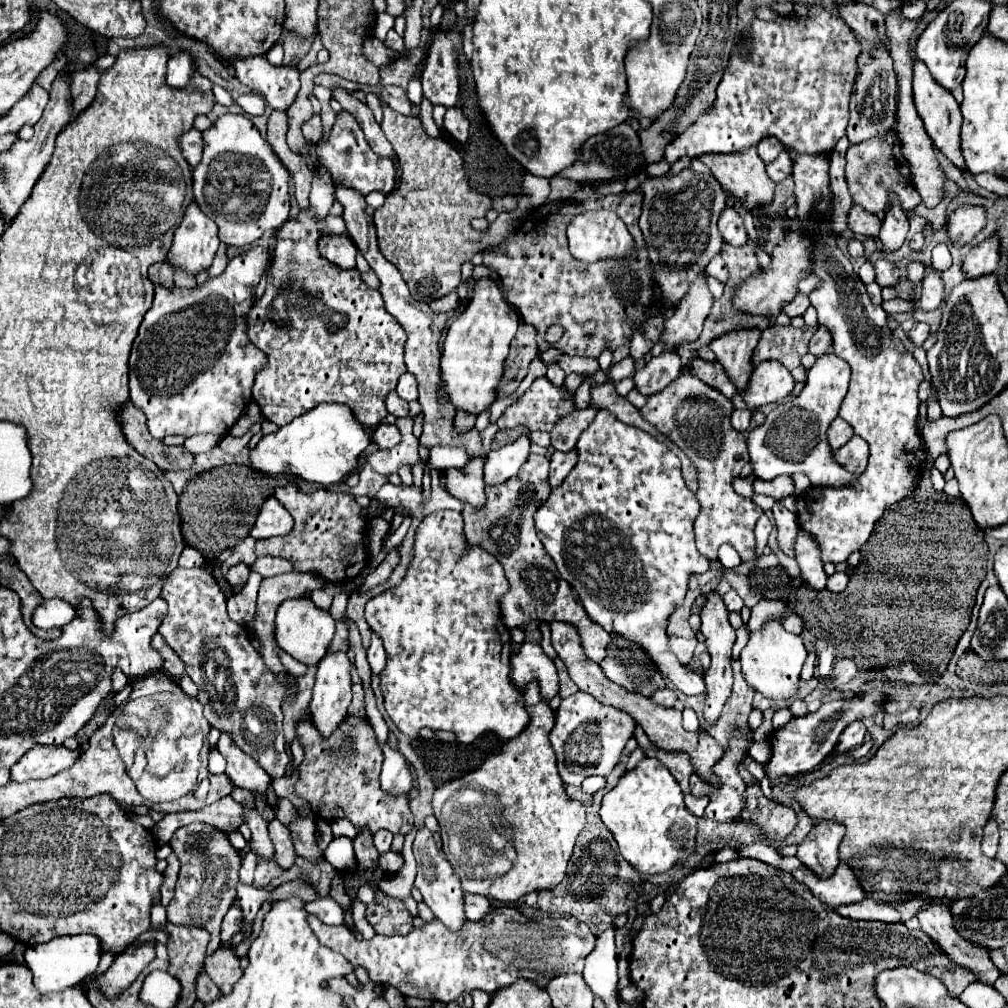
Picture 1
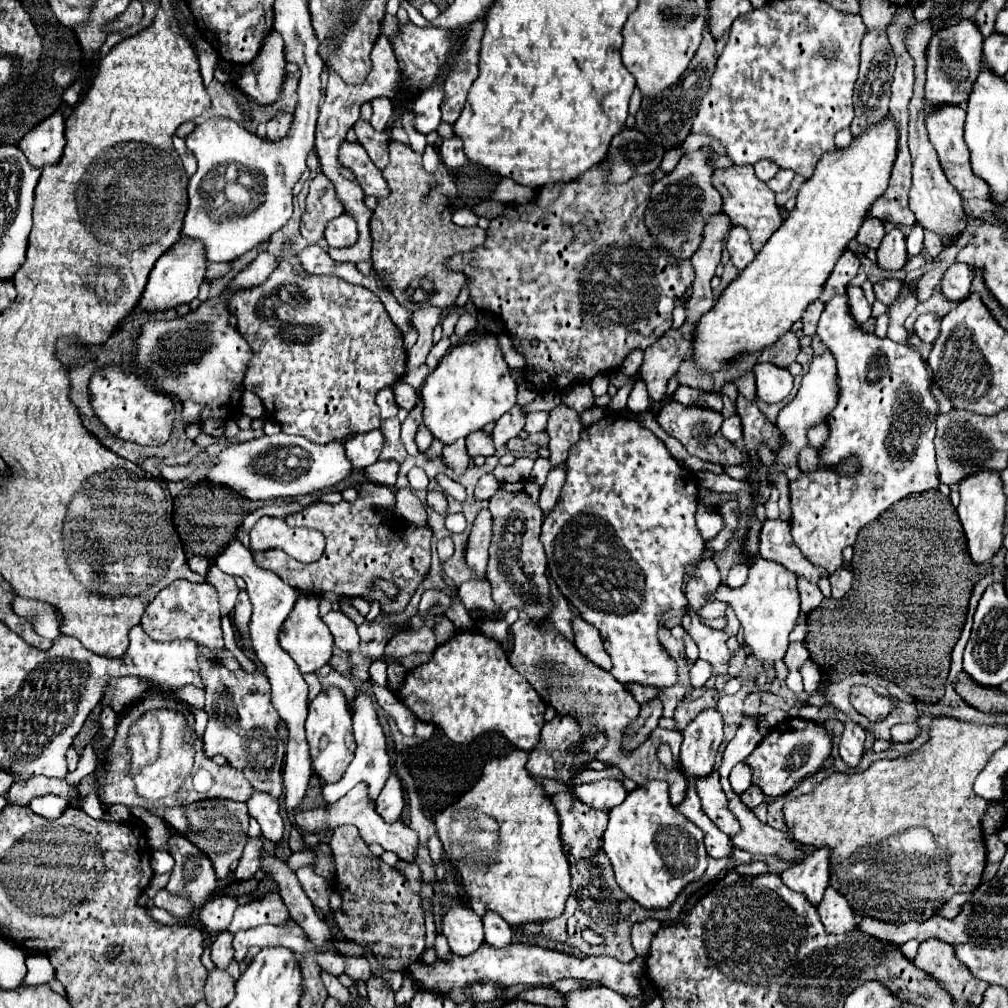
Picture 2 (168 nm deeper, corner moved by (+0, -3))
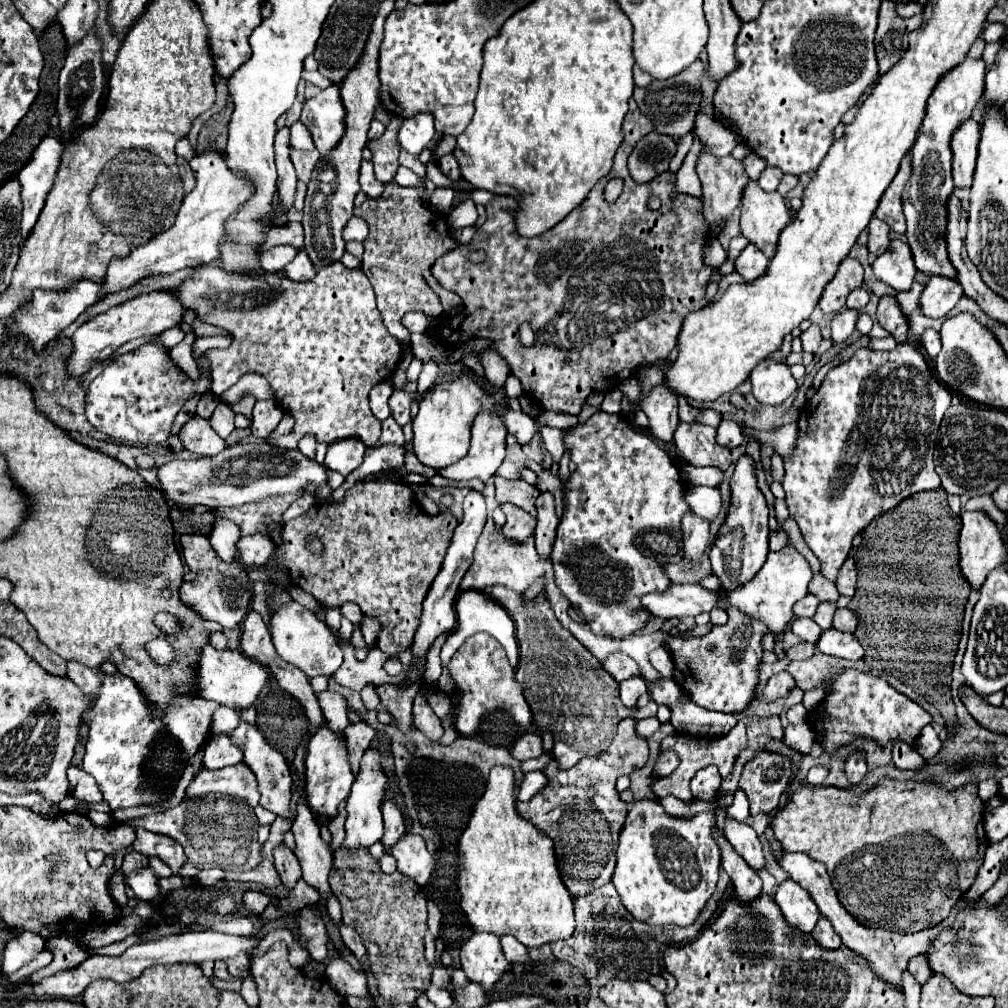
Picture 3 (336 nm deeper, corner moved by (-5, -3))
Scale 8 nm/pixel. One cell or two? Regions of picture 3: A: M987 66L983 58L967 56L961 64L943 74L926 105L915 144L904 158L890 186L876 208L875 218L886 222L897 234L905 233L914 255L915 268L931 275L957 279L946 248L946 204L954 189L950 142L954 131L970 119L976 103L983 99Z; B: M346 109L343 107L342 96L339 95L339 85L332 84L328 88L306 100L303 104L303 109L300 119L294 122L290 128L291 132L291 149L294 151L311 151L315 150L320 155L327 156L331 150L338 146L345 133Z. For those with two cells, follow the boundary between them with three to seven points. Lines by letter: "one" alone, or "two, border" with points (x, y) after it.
A: two, border (911, 151), (910, 163), (913, 173), (901, 193), (902, 210), (906, 225), (905, 232)
B: two, border (300, 119), (309, 131), (315, 148)

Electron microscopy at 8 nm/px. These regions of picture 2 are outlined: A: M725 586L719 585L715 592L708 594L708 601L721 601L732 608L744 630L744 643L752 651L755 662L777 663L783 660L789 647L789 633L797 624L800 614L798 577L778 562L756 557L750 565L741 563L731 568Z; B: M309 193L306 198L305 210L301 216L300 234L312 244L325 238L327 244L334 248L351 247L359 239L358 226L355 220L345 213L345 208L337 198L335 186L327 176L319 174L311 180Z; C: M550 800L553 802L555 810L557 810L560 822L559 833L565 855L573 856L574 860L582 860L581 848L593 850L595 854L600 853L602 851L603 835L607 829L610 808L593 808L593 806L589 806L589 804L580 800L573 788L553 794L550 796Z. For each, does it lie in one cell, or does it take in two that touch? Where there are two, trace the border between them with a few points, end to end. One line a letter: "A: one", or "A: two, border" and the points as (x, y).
A: two, border (750, 565), (748, 574), (741, 585), (737, 587), (725, 585)
B: two, border (344, 213), (328, 222), (323, 232), (324, 237)
C: one

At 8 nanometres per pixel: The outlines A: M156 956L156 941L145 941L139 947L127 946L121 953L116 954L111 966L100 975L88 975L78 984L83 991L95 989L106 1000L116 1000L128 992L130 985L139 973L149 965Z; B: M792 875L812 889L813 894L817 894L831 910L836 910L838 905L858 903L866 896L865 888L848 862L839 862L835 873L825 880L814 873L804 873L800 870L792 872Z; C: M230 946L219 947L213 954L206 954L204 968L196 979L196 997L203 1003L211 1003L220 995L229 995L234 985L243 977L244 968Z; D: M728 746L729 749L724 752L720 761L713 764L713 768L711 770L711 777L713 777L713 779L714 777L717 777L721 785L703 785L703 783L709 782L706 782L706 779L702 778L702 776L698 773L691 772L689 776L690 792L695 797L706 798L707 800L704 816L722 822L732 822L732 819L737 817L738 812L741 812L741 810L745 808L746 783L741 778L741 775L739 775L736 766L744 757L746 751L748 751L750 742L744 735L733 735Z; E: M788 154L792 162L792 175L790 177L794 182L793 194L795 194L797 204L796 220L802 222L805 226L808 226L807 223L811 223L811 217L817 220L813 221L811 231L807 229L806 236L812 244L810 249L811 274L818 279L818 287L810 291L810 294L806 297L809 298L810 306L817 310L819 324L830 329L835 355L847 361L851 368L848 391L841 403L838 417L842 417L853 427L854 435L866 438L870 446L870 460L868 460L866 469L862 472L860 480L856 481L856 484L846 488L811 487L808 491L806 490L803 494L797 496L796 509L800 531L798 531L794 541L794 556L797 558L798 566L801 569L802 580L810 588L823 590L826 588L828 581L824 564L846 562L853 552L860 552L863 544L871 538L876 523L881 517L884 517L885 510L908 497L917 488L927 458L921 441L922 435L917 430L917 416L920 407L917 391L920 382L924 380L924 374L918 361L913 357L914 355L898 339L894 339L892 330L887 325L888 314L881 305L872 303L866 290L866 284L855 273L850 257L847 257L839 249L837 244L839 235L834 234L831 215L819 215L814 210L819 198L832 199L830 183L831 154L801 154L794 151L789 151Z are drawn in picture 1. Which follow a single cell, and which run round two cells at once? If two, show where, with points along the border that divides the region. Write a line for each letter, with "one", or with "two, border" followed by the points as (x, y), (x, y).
A: one
B: one
C: two, border (204, 968), (208, 977), (221, 993)
D: one
E: two, border (800, 529), (803, 528), (818, 543), (820, 558), (824, 563)

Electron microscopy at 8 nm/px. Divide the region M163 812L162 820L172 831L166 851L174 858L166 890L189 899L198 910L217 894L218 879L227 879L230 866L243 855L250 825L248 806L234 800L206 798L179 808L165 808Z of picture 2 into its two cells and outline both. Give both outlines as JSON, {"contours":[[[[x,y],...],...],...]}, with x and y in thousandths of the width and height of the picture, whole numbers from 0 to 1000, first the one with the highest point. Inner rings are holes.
{"contours":[[[[204,792],[178,802],[164,802],[161,813],[169,824],[180,827],[209,854],[216,872],[223,873],[230,856],[239,852],[246,833],[248,808],[244,797],[220,792]]],[[[173,825],[167,831],[165,844],[173,851],[165,883],[188,892],[195,903],[201,901],[216,885],[216,871],[209,854],[183,829]]]]}

